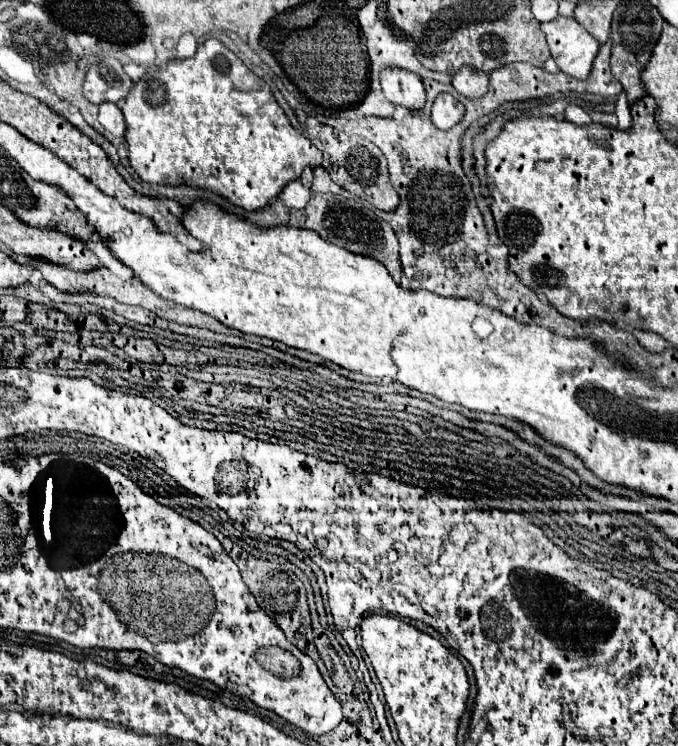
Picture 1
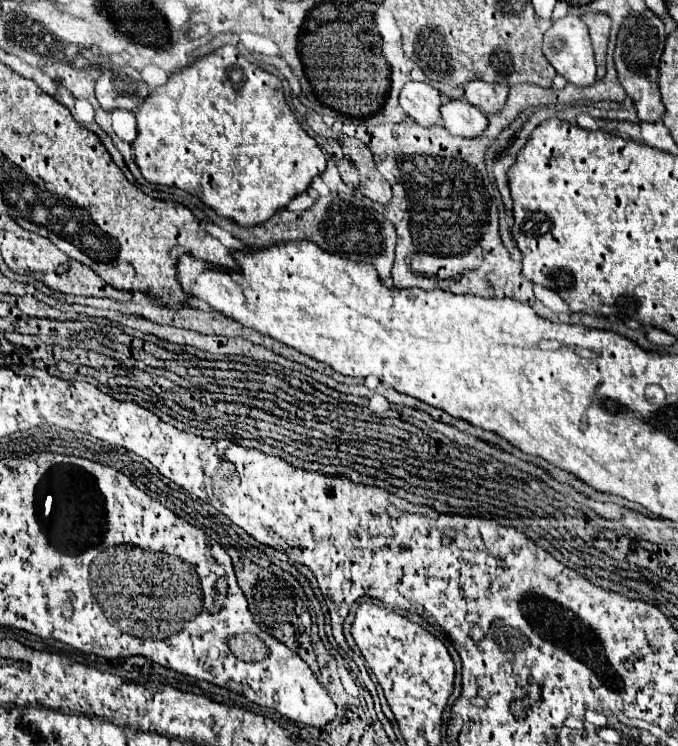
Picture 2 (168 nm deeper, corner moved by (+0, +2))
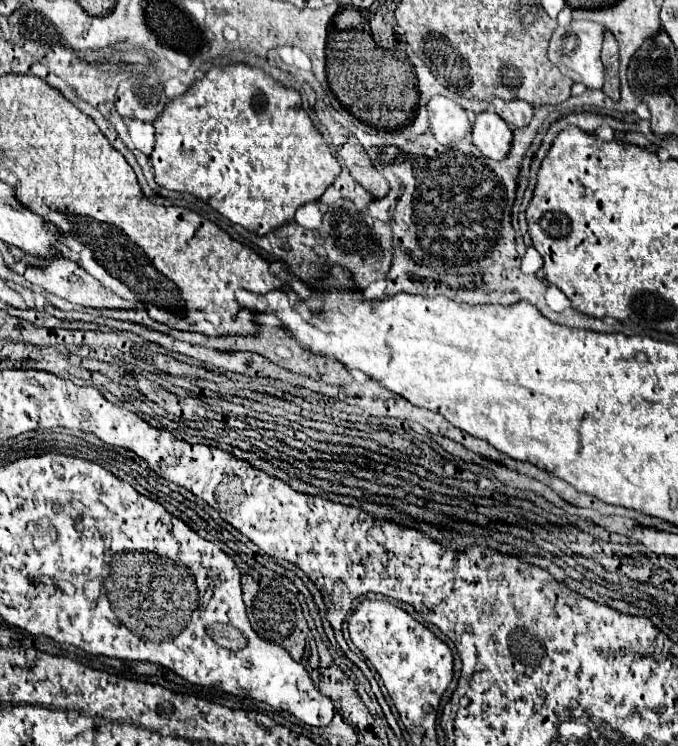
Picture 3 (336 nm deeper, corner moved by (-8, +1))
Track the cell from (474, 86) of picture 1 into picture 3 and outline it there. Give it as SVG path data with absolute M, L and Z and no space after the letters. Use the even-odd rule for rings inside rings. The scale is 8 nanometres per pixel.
M493 99L491 105L493 105L493 111L495 111L509 127L515 127L515 129L527 127L527 123L531 121L531 115L533 115L533 107L531 107L529 103L523 103L523 101Z

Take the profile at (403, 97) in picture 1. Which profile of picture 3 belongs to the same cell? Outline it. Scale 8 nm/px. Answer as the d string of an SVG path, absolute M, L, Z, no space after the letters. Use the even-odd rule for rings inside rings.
M433 97L427 105L429 123L435 139L441 145L451 145L471 133L471 121L465 109L447 97Z

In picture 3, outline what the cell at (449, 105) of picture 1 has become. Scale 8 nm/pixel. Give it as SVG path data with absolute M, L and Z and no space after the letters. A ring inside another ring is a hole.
M485 111L477 115L471 139L485 157L501 161L511 149L513 131L499 115L495 115L493 111Z

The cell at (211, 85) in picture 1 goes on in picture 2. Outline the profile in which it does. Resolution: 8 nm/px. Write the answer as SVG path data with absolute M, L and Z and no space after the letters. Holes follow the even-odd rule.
M225 44L211 54L197 58L193 64L189 64L181 70L175 70L163 86L157 86L155 90L151 90L151 94L147 96L147 102L143 102L143 106L139 106L139 110L135 112L135 118L137 118L137 138L133 142L133 152L135 152L135 162L141 170L143 178L153 184L165 184L165 186L175 186L175 188L187 190L193 196L197 196L199 200L203 200L209 208L213 208L219 216L231 218L243 226L253 226L253 224L259 224L259 222L265 222L267 218L271 218L277 210L285 208L293 196L297 196L299 192L305 192L307 186L311 184L313 176L319 176L327 166L323 150L299 126L295 114L289 110L289 104L285 102L285 96L283 96L281 80L275 74L269 74L263 68L259 68L257 64L243 58L239 54L239 50L231 44Z

